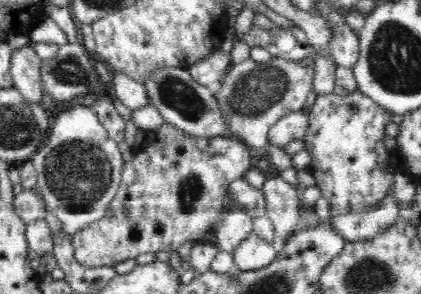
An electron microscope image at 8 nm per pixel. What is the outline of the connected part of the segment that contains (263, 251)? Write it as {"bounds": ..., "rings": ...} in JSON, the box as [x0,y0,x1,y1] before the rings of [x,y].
{"bounds":[233,233,284,272],"rings":[[[251,233],[233,251],[235,266],[241,272],[253,272],[263,267],[267,268],[280,255],[279,251],[283,245],[284,243],[277,238],[269,243]]]}

